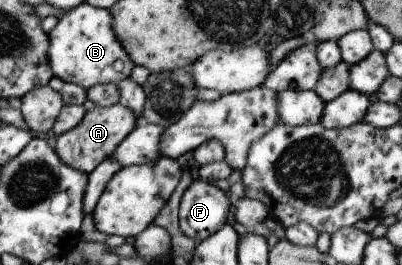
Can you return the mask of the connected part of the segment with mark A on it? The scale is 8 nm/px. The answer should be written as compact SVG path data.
M120 103L109 107L97 106L90 111L86 111L82 120L74 128L56 136L53 151L66 166L88 174L100 162L111 156L115 148L134 127L135 118L133 112Z

